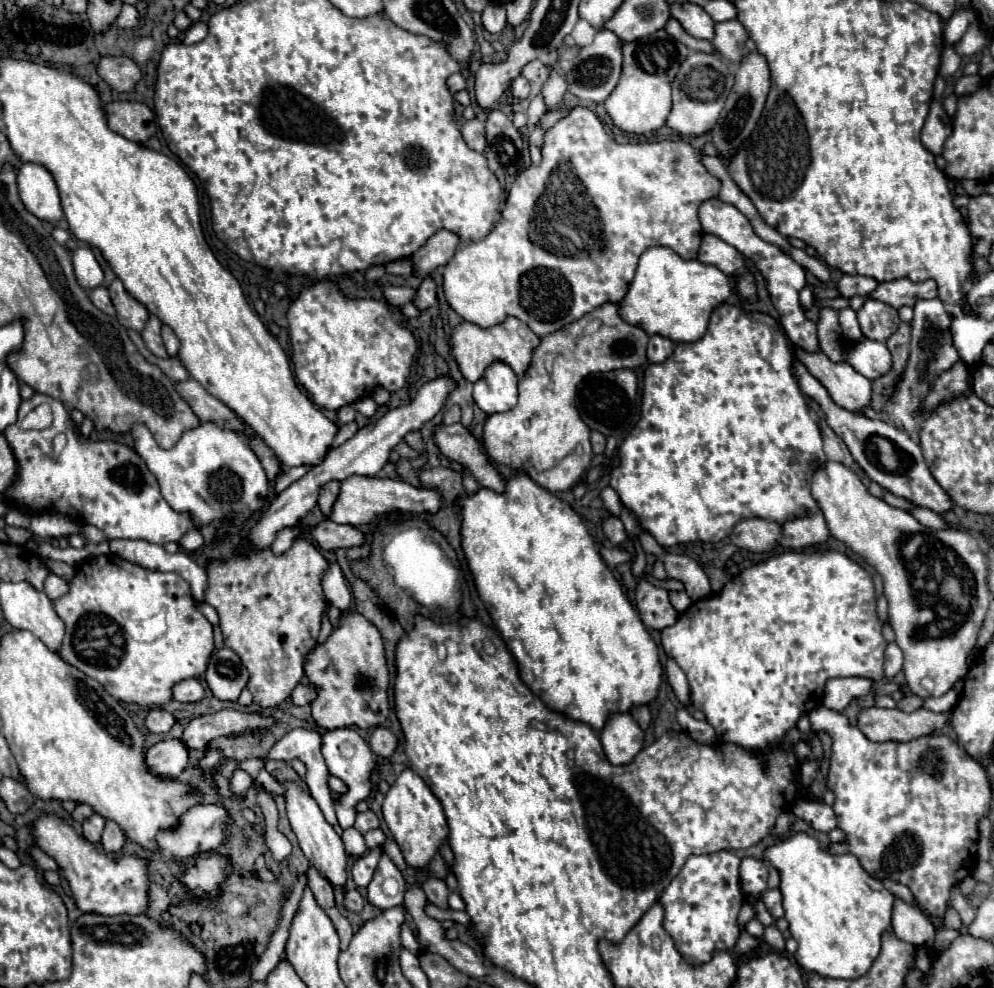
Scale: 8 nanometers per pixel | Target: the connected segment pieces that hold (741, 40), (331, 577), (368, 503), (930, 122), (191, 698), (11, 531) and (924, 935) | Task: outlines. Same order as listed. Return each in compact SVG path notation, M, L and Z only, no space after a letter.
M727 20L715 24L715 38L713 46L717 48L717 54L733 64L739 64L743 58L743 48L745 48L747 32L739 24L739 20Z
M329 562L327 570L321 576L321 586L323 586L325 600L329 604L333 604L339 610L351 610L353 608L351 606L351 592L349 592L349 588L345 584L343 572L341 572L337 562Z
M349 476L347 480L341 482L339 496L337 496L337 500L333 504L333 510L327 518L331 522L337 522L337 524L361 526L361 524L369 524L377 516L383 516L383 514L389 514L389 512L395 512L395 510L411 512L411 514L437 512L439 510L439 494L435 490L415 488L415 486L411 486L407 482L401 482L401 480Z
M933 100L929 116L921 130L921 142L931 154L939 156L943 150L943 142L949 134L951 134L951 118L945 114L941 102Z
M187 678L187 680L181 680L179 684L175 684L173 688L173 700L177 702L197 702L205 696L201 684L195 680L195 678Z
M5 528L5 532L9 536L9 542L21 544L21 546L31 538L31 532L27 528Z
M897 896L893 902L891 924L893 924L897 938L901 938L913 946L923 946L923 948L933 946L935 926L927 920L927 916L917 906L913 906Z

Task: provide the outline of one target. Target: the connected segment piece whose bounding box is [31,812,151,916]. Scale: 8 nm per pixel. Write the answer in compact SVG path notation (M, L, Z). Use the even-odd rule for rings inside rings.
M45 812L33 820L31 834L37 846L57 862L59 870L69 882L75 904L81 912L103 914L103 916L115 916L115 914L137 916L147 912L147 890L151 884L149 880L151 858L139 858L131 854L109 856L103 852L101 844L93 844L85 840L81 834L75 832L71 824Z

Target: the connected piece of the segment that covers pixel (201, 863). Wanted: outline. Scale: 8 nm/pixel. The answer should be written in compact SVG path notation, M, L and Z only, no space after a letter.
M217 854L193 856L193 866L189 866L181 874L181 880L197 896L203 896L205 892L209 896L217 896L217 884L221 884L225 880L225 872L227 872L225 862L227 860L223 860Z

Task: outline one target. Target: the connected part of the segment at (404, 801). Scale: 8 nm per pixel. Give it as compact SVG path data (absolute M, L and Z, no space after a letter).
M405 768L395 784L389 788L385 800L383 800L383 820L389 826L395 842L399 844L403 858L413 868L423 868L431 862L431 858L439 852L441 842L447 838L449 828L443 814L441 802L435 798L431 788L423 782L421 776L417 776L411 768Z

